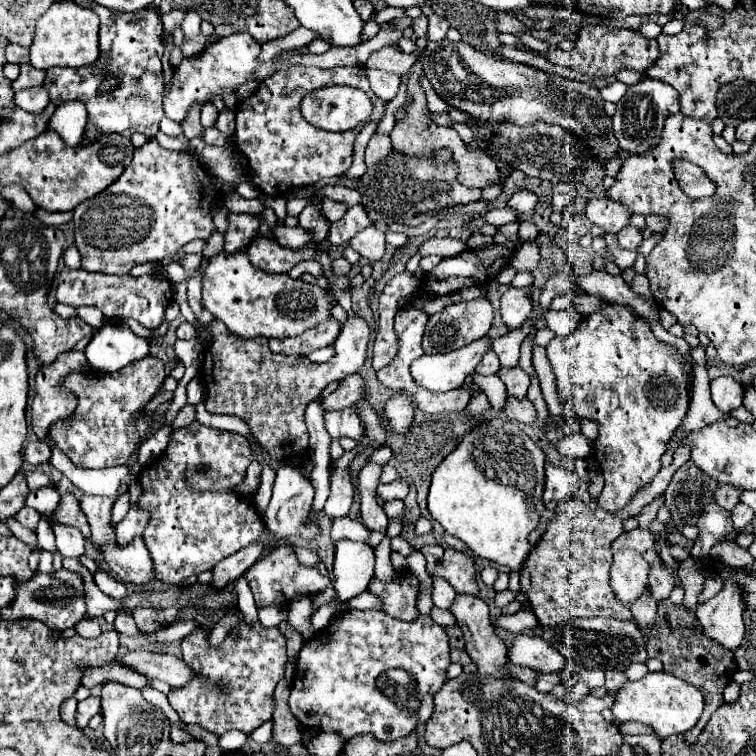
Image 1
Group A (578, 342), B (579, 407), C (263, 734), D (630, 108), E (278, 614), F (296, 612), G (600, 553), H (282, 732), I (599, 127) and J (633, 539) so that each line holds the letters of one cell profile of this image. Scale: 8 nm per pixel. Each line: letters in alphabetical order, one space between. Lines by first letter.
A B
C
D
E
F
G
H
I
J

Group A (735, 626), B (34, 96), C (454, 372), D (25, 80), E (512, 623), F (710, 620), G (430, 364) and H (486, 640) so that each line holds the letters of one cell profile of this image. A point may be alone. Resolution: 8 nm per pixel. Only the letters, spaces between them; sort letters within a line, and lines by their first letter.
A F
B
C G
D
E
H

